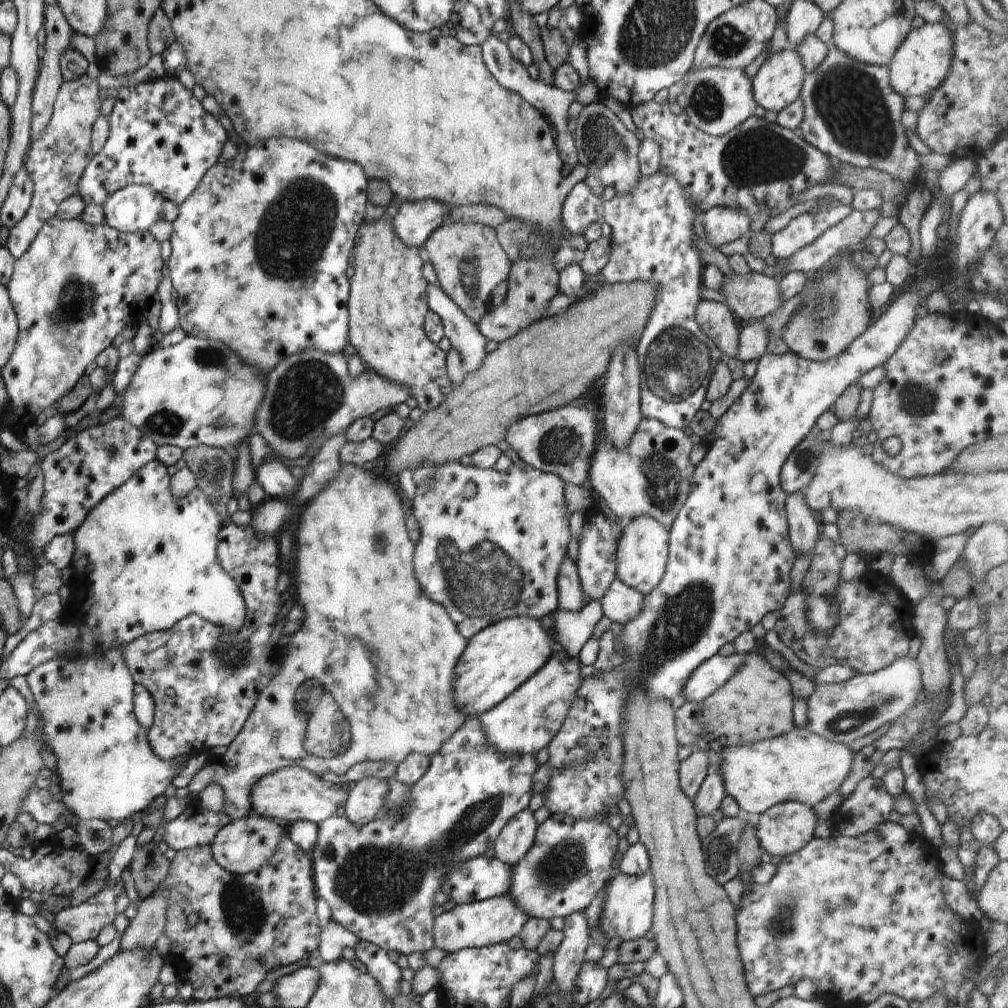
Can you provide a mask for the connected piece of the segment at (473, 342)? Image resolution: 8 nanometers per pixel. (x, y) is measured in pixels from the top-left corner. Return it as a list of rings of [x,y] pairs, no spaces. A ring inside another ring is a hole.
[[[439,283],[429,284],[426,288],[426,300],[429,310],[442,318],[444,335],[462,356],[462,365],[466,372],[472,373],[486,360],[486,338],[470,318],[467,318],[454,300],[446,296]]]

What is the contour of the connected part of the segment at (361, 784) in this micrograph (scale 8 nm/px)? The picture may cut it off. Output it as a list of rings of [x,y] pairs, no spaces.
[[[367,777],[360,780],[358,783],[353,784],[350,789],[350,794],[346,798],[346,804],[344,804],[344,816],[350,818],[350,822],[363,826],[373,822],[384,806],[384,800],[386,800],[386,794],[390,792],[390,786],[388,786],[388,780],[380,780],[380,778]]]

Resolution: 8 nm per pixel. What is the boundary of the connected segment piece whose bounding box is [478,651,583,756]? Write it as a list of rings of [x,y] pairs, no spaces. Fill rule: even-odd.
[[[554,652],[542,670],[530,680],[514,690],[505,700],[494,708],[478,716],[480,728],[488,744],[502,756],[536,756],[544,746],[550,744],[560,731],[570,704],[582,684],[580,668],[583,665],[577,657],[564,652]]]

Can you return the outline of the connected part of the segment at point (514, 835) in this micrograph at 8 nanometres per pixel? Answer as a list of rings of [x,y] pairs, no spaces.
[[[528,809],[514,816],[506,827],[502,828],[494,844],[495,858],[510,866],[516,866],[534,846],[538,826],[533,813]]]

